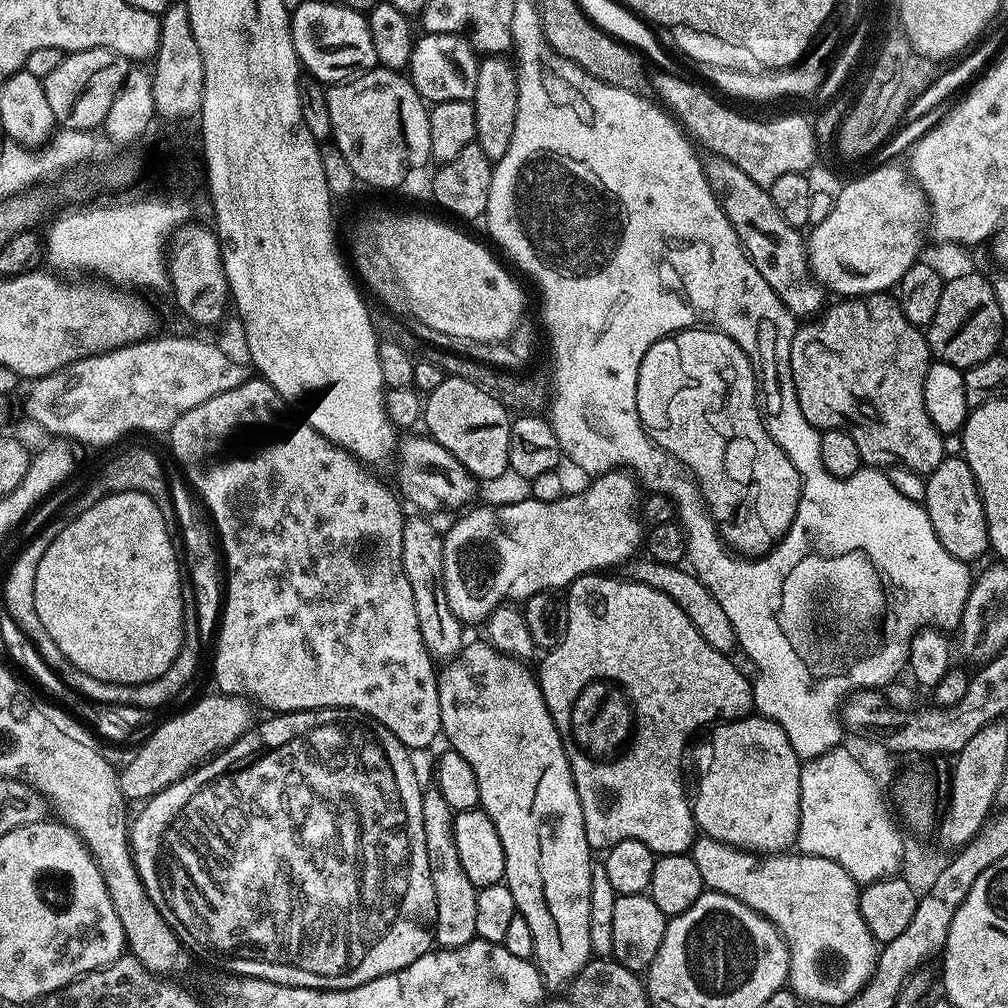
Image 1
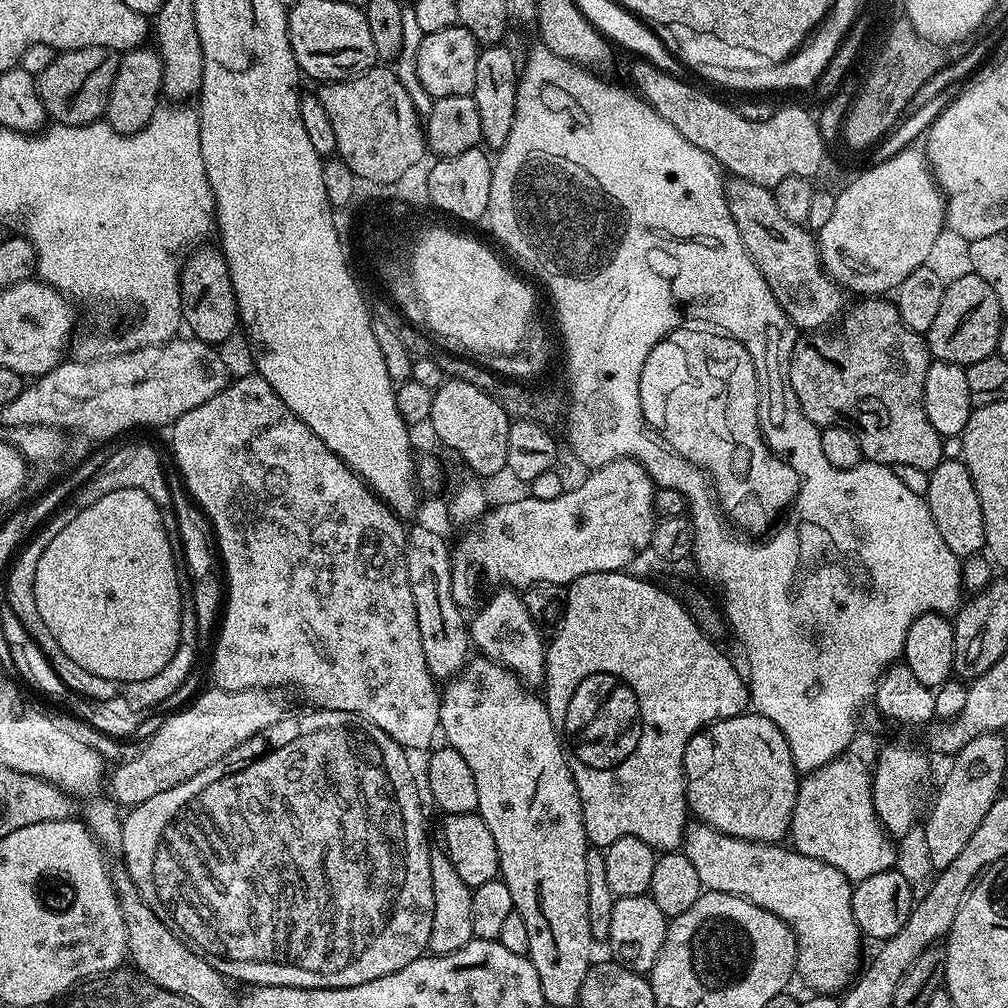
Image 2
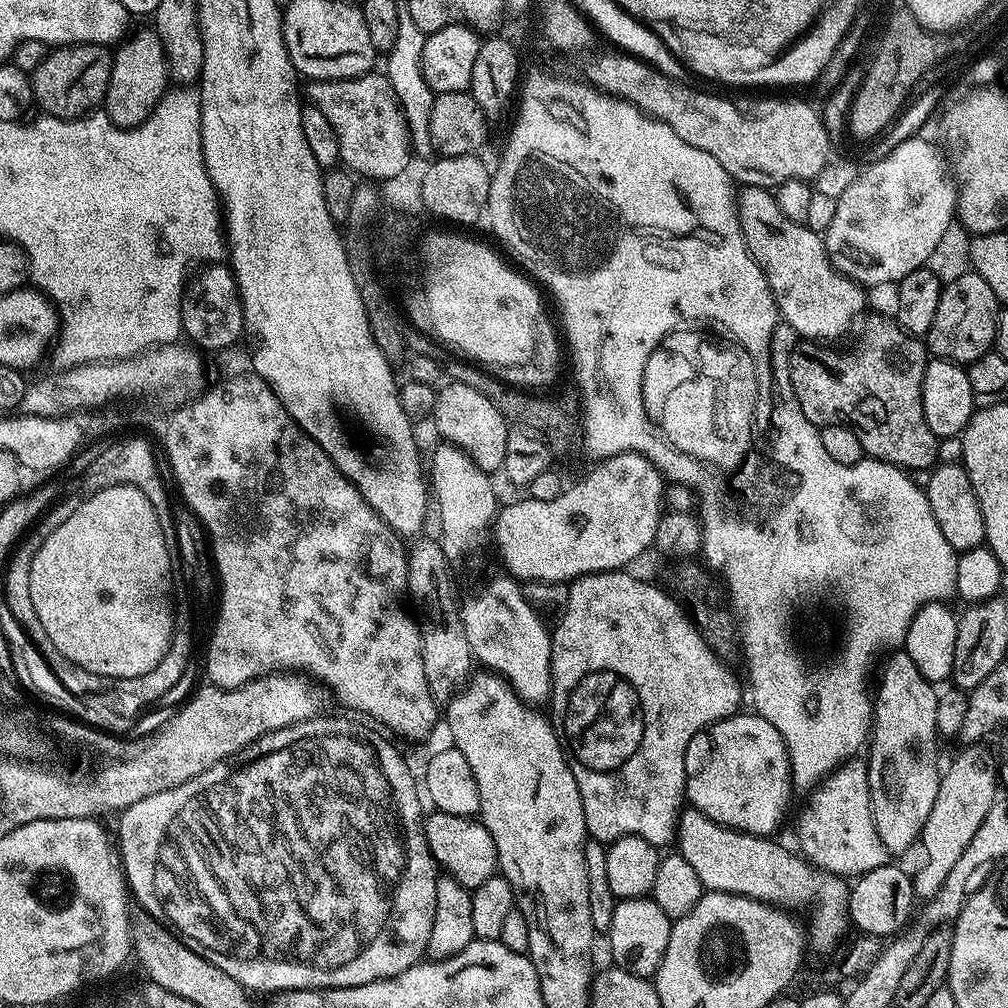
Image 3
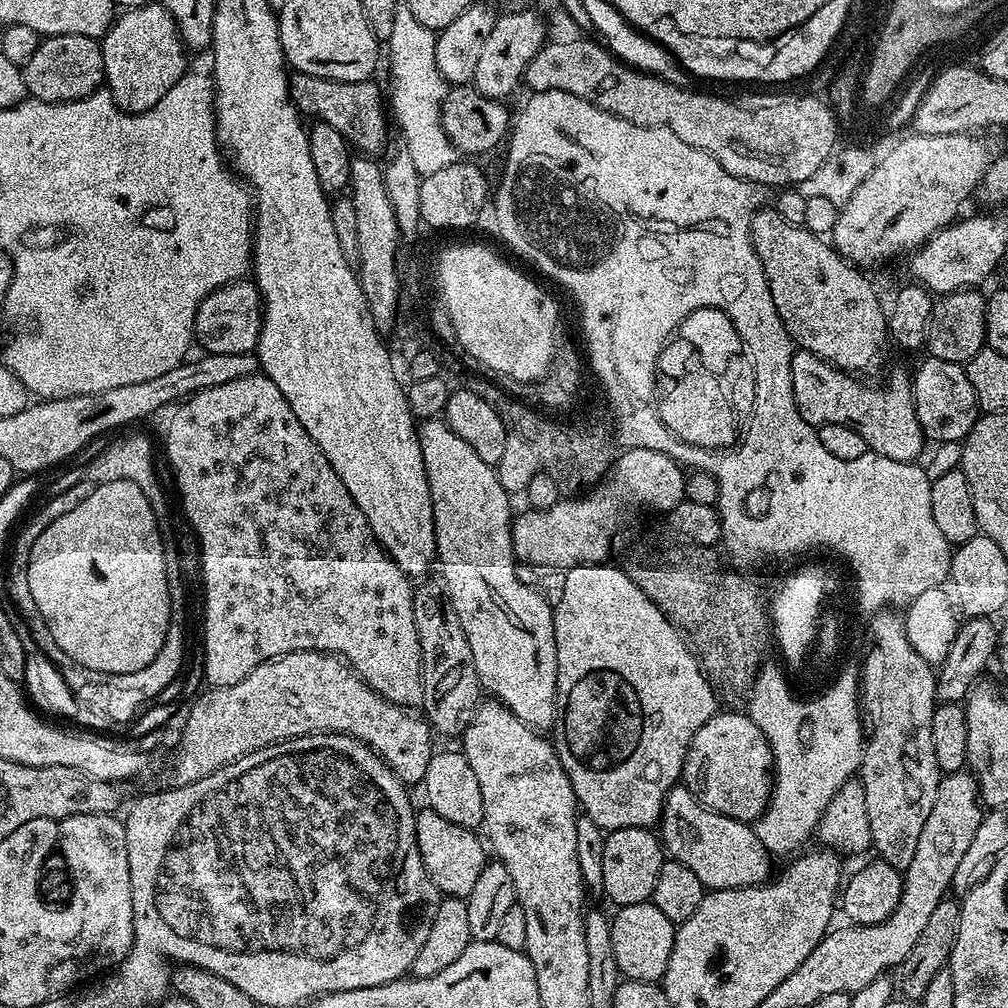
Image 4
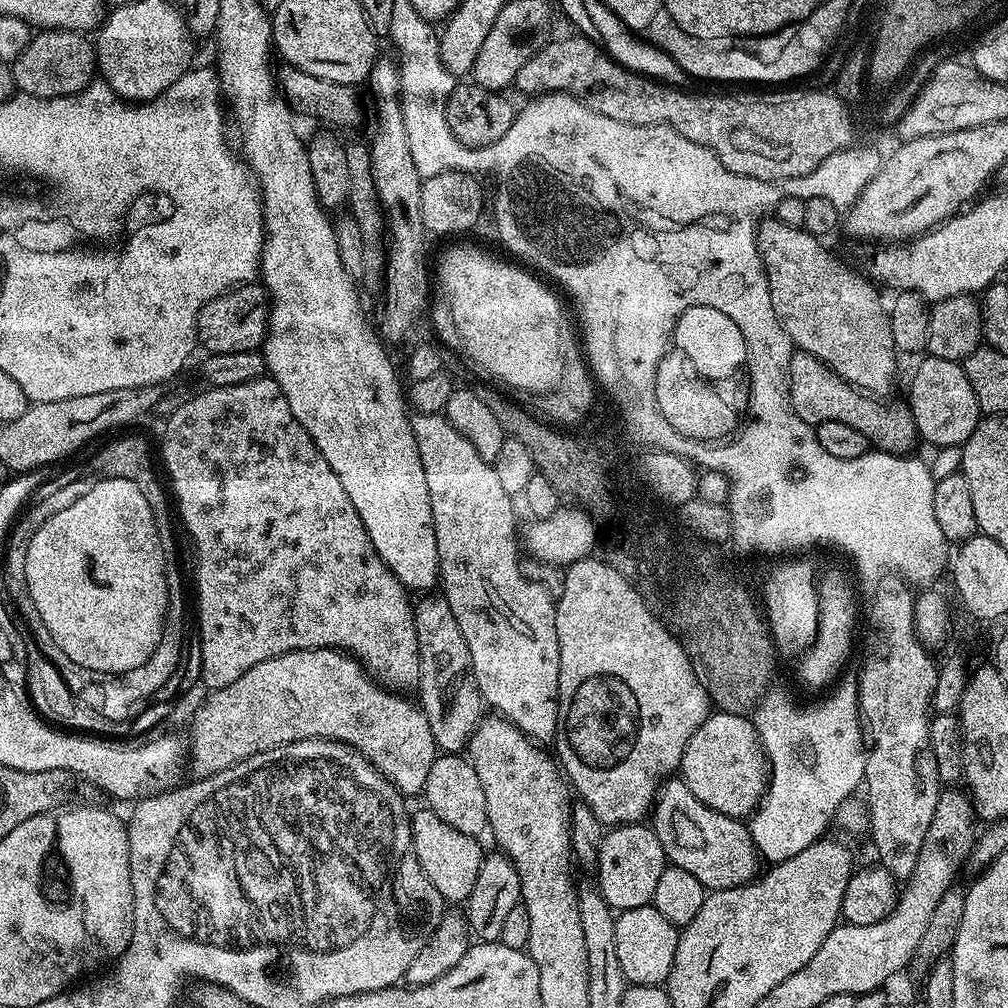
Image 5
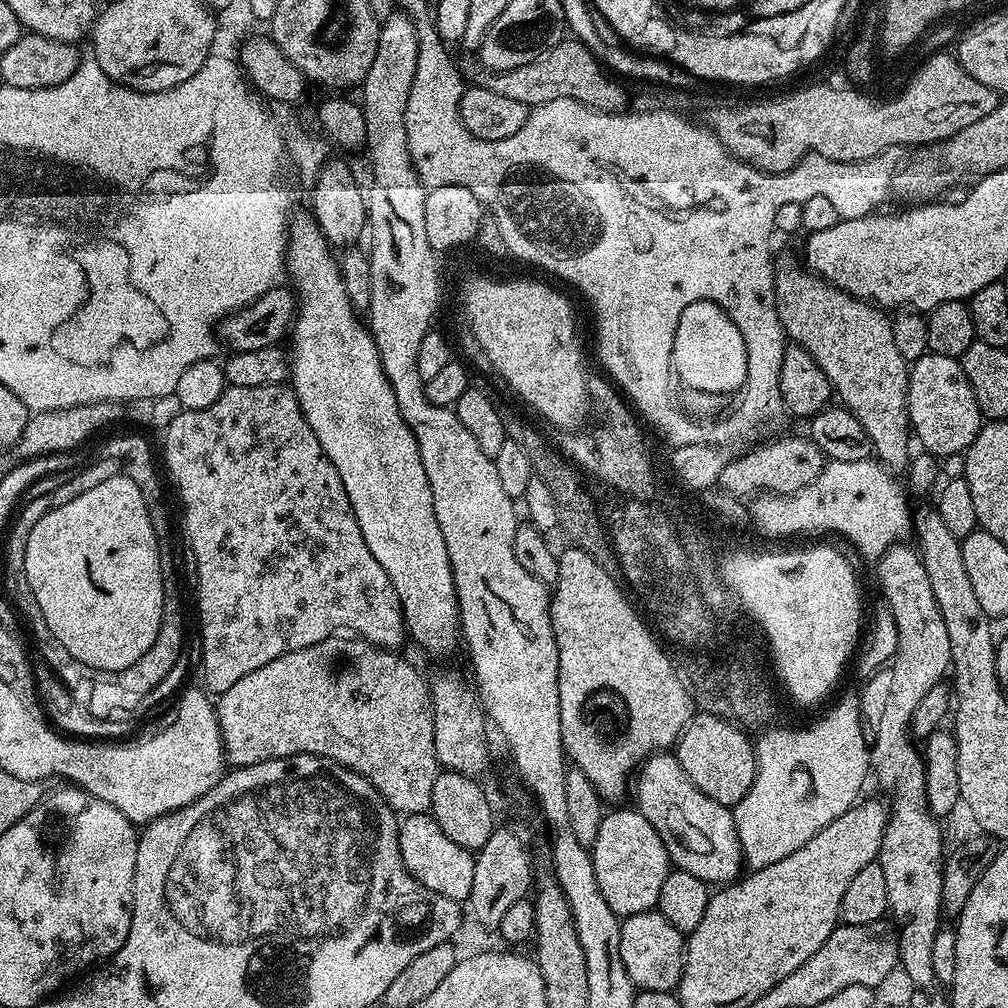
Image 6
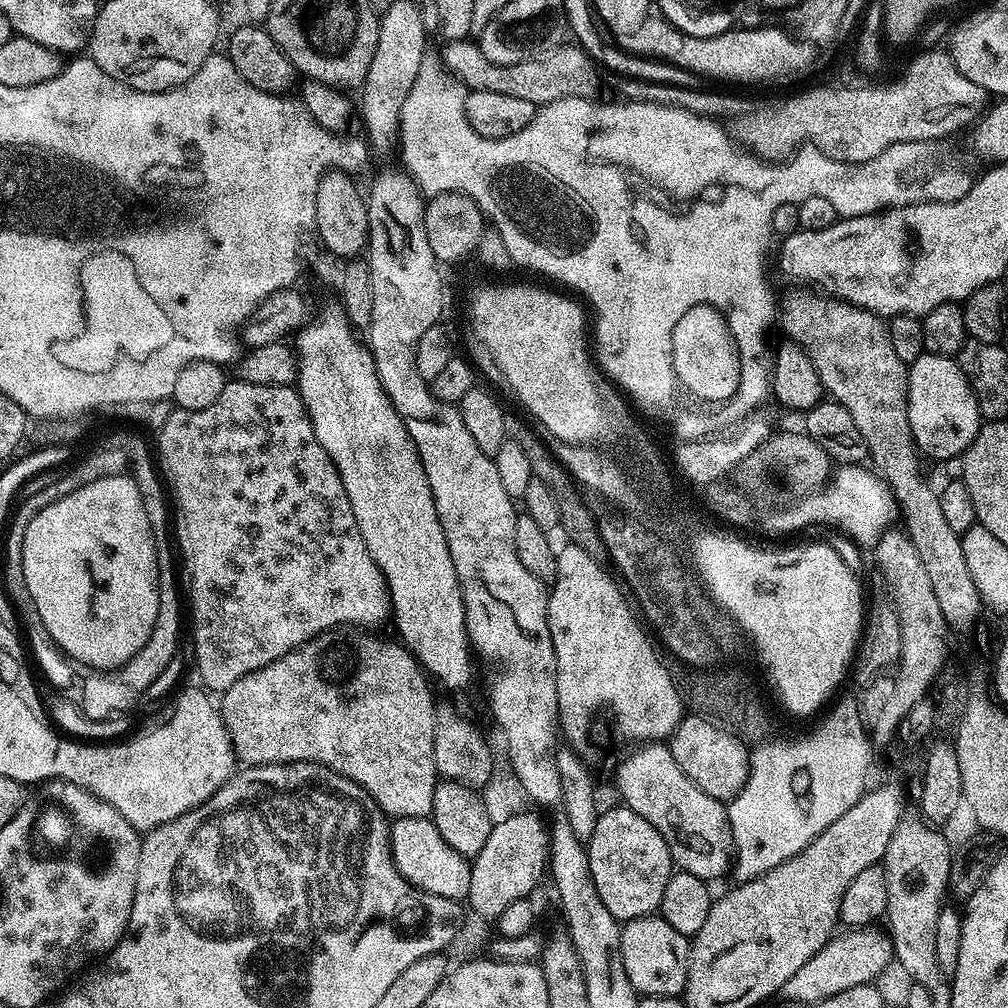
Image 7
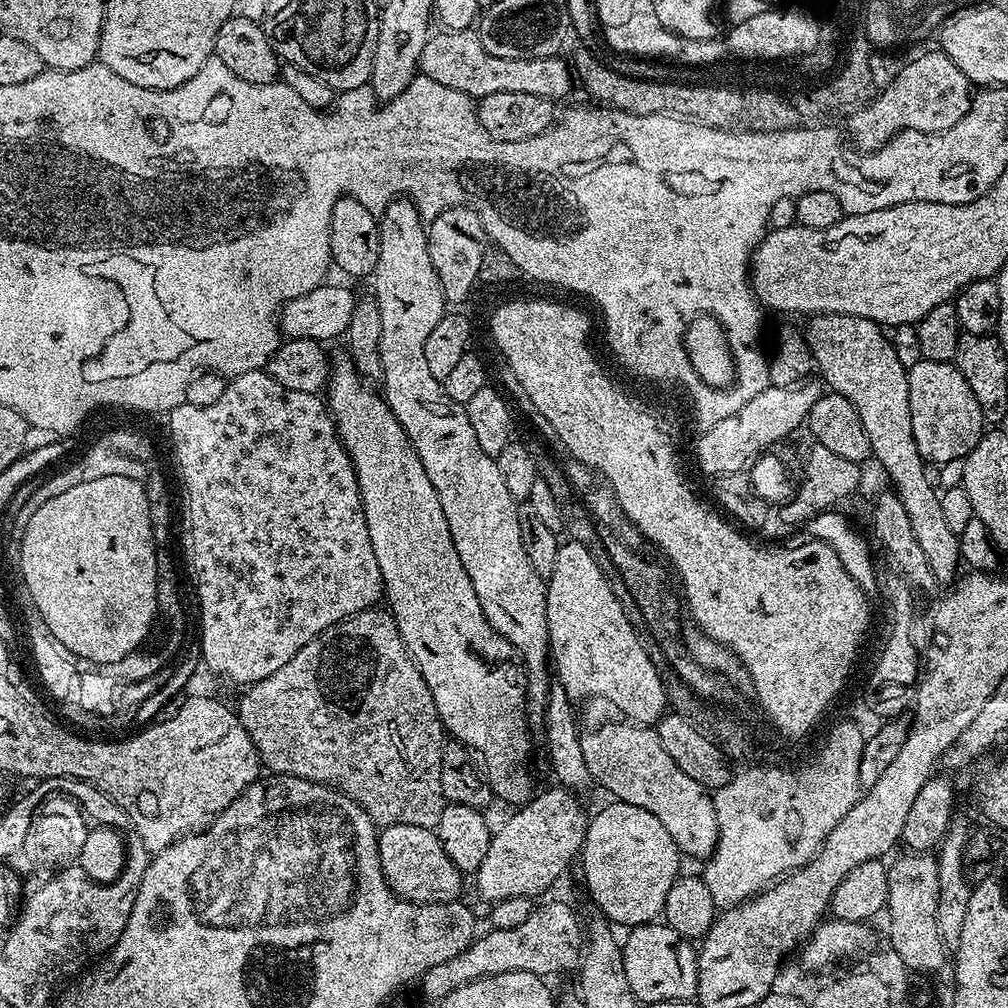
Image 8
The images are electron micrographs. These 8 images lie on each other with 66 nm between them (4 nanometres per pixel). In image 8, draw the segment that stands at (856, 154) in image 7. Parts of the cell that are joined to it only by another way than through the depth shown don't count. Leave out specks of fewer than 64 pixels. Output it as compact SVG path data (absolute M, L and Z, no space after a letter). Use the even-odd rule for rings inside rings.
M939 50L914 57L888 82L879 89L881 98L876 104L868 111L860 112L853 121L857 149L881 148L898 132L945 132L954 126L954 122L962 122L972 105L973 84L966 78L966 74L962 74L962 70L958 70L958 66L954 66L954 62L950 62L948 55Z

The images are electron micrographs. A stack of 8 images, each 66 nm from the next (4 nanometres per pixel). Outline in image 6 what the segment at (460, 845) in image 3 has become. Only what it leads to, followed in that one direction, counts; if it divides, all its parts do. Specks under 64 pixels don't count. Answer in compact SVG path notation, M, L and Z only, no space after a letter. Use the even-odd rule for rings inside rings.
M409 812L399 821L399 826L398 846L402 854L402 862L408 867L408 873L418 882L422 882L422 886L434 890L434 894L442 894L457 902L467 901L470 886L474 886L475 855L469 849L458 846L458 842L451 840L428 812Z

